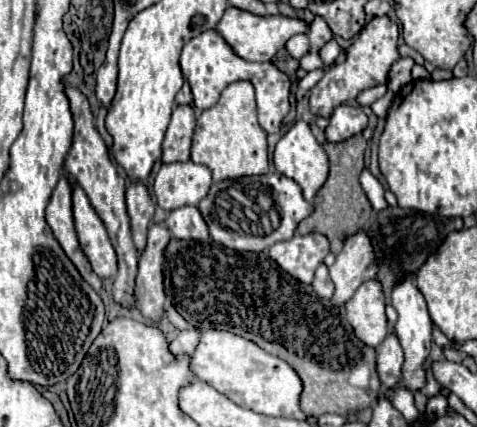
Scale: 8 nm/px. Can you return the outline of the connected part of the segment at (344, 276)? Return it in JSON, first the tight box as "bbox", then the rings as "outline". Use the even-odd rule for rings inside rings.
{"bbox":[330,230,378,306],"outline":[[[358,230],[344,242],[342,252],[330,266],[330,278],[336,286],[332,302],[336,306],[344,304],[348,298],[352,298],[354,290],[362,282],[374,278],[376,272],[378,272],[378,260],[374,254],[372,238],[364,230]]]}

